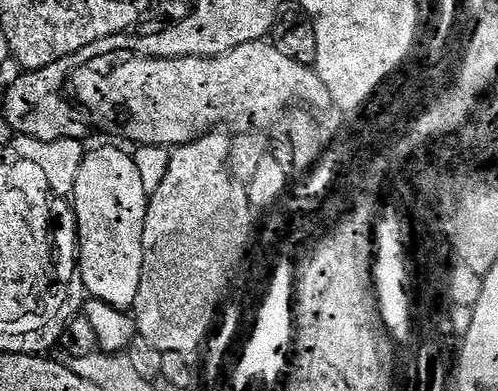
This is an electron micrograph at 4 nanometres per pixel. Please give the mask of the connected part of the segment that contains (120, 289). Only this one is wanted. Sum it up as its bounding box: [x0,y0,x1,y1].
[71,149,149,310]

